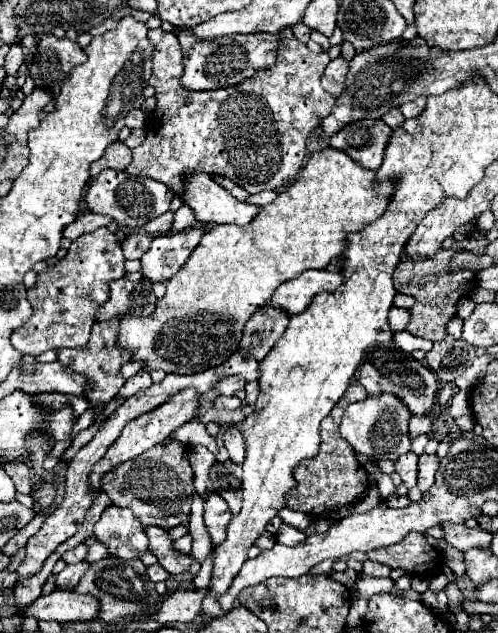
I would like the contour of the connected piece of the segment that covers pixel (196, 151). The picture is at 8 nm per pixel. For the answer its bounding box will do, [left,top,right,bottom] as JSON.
[127,29,335,197]

